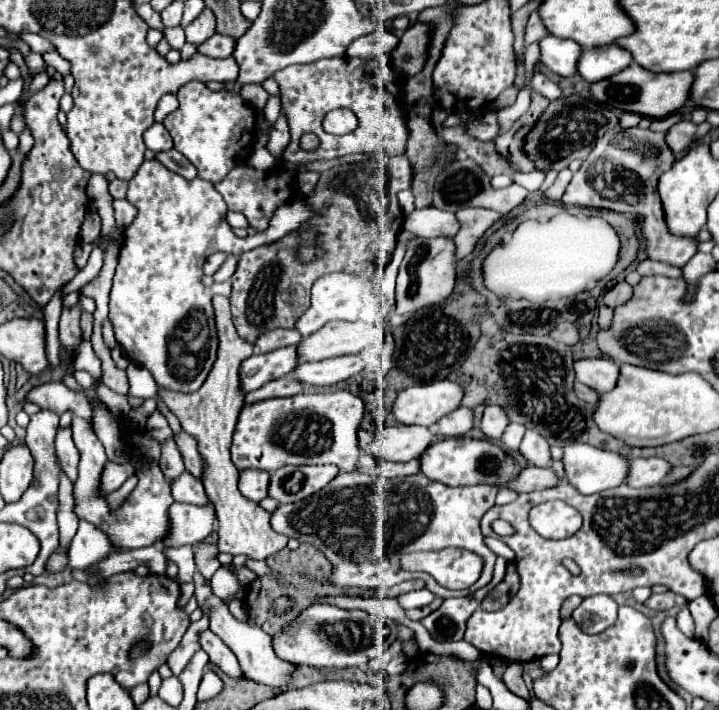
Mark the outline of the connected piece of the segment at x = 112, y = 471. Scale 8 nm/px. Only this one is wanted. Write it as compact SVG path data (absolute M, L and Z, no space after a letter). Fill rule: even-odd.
M106 463L106 467L104 467L104 471L102 471L102 485L100 485L100 489L104 491L104 493L110 493L110 491L116 491L116 489L120 489L122 487L122 483L130 477L134 473L134 469L132 469L132 465L114 465L114 463Z

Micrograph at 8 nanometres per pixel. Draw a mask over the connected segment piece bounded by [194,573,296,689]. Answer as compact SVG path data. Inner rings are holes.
M200 573L194 575L194 583L196 583L196 599L198 599L198 605L202 607L202 611L210 611L210 631L214 631L214 633L234 651L234 655L236 655L238 661L240 661L242 671L244 671L250 679L254 679L254 681L258 681L258 683L262 683L262 685L270 685L270 687L274 687L274 689L280 689L280 687L290 685L292 673L296 671L296 667L294 667L292 663L286 663L286 661L282 661L282 659L278 659L278 657L274 655L274 651L272 651L272 647L270 647L270 635L266 635L266 633L264 633L262 629L258 629L258 627L248 627L244 621L236 621L236 619L230 615L228 607L222 603L222 599L218 599L218 597L214 597L214 595L210 593L208 583L202 579Z

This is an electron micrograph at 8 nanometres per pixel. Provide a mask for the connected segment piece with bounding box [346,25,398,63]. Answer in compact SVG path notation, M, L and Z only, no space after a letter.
M380 25L374 33L368 33L360 39L354 39L348 47L348 55L360 55L362 59L378 59L382 63L388 61L388 53L398 45L398 37L386 27Z

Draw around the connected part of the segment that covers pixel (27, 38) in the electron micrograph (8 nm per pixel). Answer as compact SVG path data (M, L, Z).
M20 33L20 39L22 39L24 43L28 43L30 49L36 51L36 53L44 53L44 51L52 49L52 43L50 43L50 41L46 41L44 37L34 35L34 33Z

